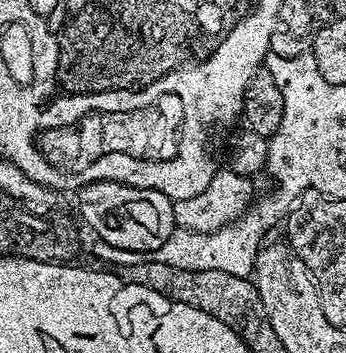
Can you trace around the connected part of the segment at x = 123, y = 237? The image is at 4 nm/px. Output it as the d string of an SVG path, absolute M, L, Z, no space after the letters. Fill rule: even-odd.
M92 179L82 186L79 193L79 213L83 216L82 224L92 229L98 240L109 243L115 249L125 251L149 252L157 251L165 239L177 228L175 224L175 207L173 202L161 191L138 189L122 185L116 181Z

